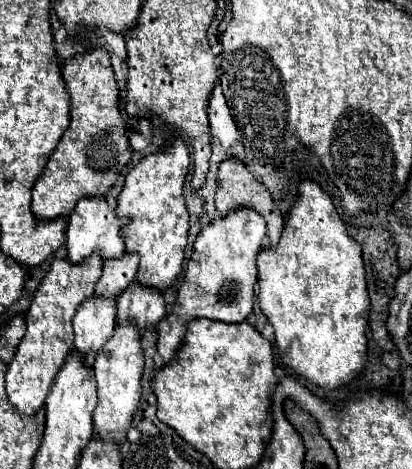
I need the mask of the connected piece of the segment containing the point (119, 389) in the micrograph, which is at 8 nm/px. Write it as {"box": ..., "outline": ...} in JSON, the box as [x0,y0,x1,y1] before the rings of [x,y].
{"box":[94,323,144,441],"outline":[[[116,323],[112,339],[104,343],[104,349],[98,351],[94,373],[98,381],[98,405],[94,411],[94,431],[104,441],[124,441],[126,431],[132,425],[132,415],[138,409],[142,395],[142,369],[144,369],[144,353],[142,353],[142,337],[136,331],[136,323]]]}

